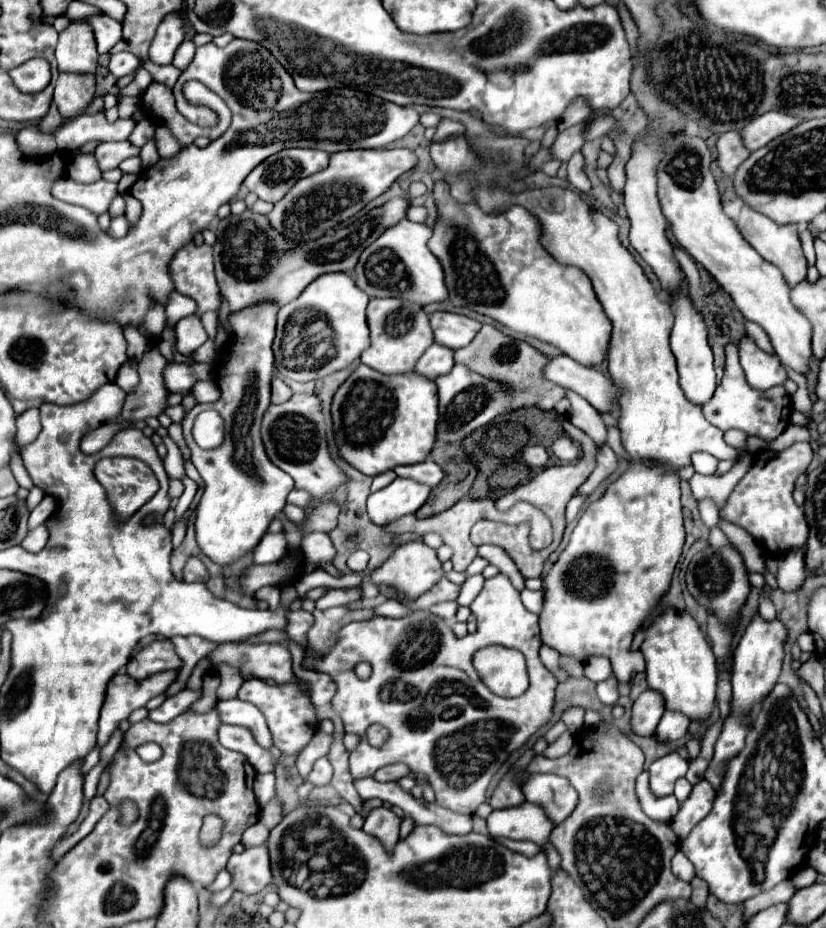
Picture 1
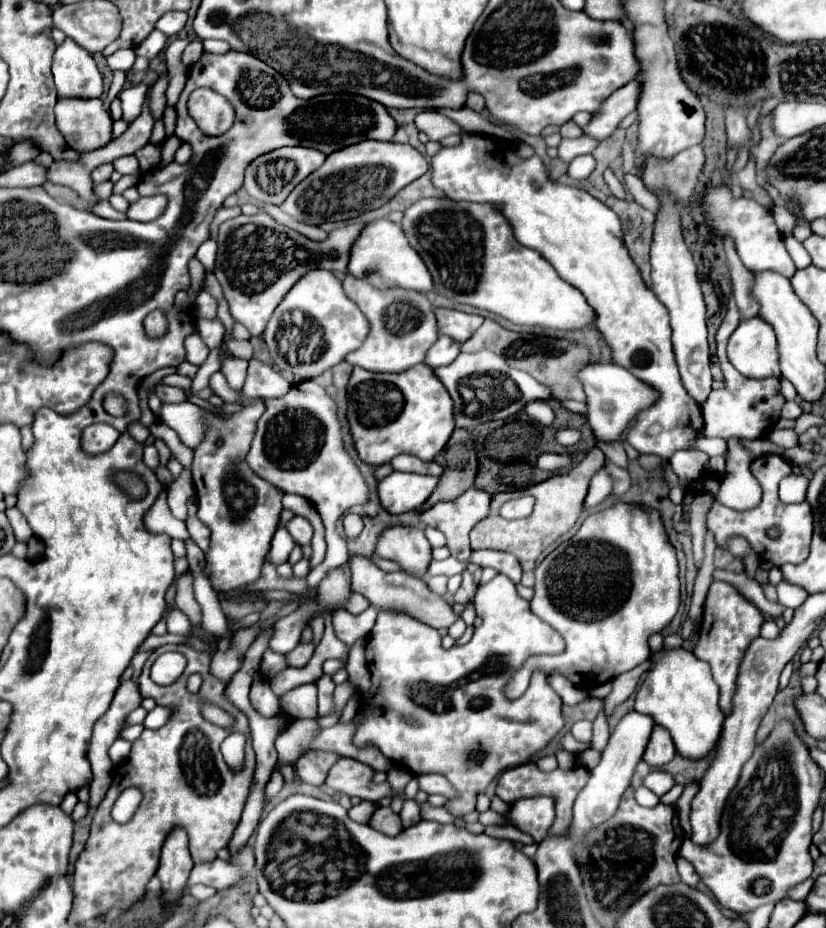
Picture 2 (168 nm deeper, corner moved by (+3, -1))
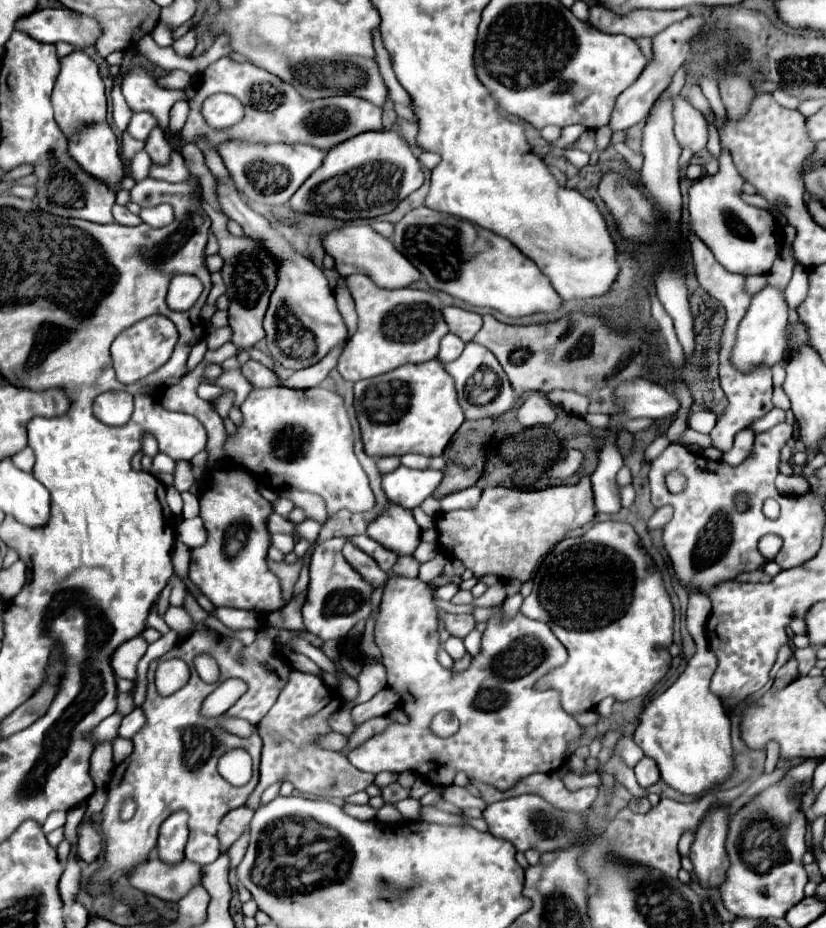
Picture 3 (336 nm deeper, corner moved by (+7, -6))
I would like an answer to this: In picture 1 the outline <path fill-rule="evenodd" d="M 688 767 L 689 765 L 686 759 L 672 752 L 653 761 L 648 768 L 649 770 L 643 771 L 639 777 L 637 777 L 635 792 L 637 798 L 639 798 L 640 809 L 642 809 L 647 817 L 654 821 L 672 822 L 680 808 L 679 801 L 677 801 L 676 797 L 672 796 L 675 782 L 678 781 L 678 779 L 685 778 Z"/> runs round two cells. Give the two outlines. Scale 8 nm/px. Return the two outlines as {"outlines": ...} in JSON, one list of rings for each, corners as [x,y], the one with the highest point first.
{"outlines":[[[[673,752],[653,761],[648,768],[652,793],[657,797],[672,796],[675,782],[685,778],[688,767],[688,761]]],[[[643,771],[636,780],[635,792],[640,809],[654,821],[672,822],[680,804],[674,796],[657,797],[650,788],[649,772]]]]}

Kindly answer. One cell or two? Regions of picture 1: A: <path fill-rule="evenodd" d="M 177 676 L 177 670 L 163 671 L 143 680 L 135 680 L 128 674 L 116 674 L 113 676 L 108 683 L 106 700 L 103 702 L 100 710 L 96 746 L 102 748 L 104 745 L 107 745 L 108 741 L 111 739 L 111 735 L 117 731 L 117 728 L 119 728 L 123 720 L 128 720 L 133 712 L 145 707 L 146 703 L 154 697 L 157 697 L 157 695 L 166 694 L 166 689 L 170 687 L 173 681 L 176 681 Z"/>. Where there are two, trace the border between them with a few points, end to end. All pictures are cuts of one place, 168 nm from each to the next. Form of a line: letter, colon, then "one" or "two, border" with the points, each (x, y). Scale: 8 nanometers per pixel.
A: one

